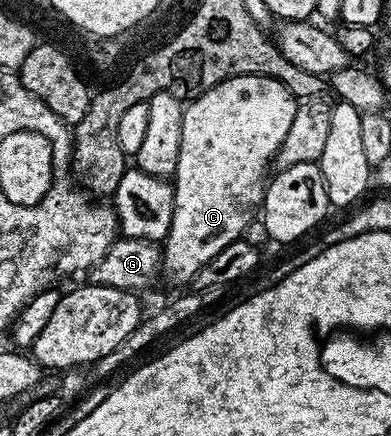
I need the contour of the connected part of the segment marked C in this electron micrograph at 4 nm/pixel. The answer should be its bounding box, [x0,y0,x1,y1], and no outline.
[161,77,298,286]

